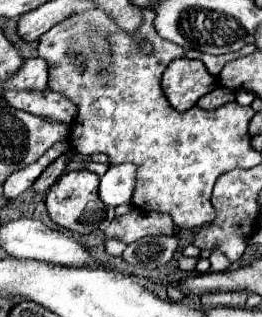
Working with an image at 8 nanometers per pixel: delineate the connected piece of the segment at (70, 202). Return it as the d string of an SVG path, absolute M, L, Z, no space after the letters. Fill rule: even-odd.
M87 169L69 171L69 173L61 175L51 185L51 189L45 197L45 205L47 205L51 221L57 223L59 227L65 227L79 235L87 235L87 233L99 229L101 221L105 219L105 205L97 195L97 187L99 187L99 177Z

